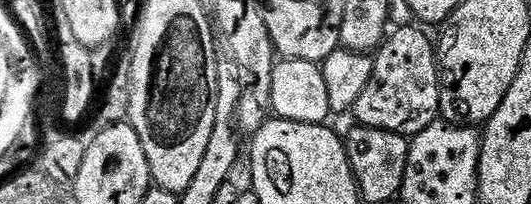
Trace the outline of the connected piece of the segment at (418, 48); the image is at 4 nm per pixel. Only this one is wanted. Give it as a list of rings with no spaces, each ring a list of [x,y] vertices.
[[[406,25],[403,29],[398,29],[394,34],[387,36],[383,40],[380,48],[377,50],[376,56],[374,57],[374,73],[370,76],[370,82],[364,87],[364,91],[359,93],[356,103],[352,106],[352,113],[358,116],[357,124],[359,126],[365,127],[367,129],[383,129],[389,133],[401,133],[403,137],[410,139],[413,138],[420,131],[424,131],[433,121],[439,120],[440,110],[438,104],[440,103],[440,95],[442,94],[442,87],[440,84],[440,57],[436,52],[436,45],[430,42],[430,37],[425,28],[417,27],[418,29],[413,29],[412,26]]]

